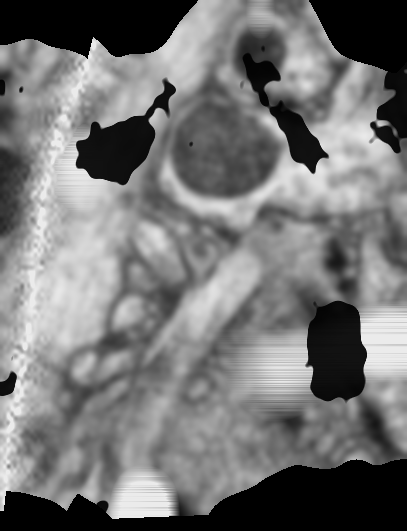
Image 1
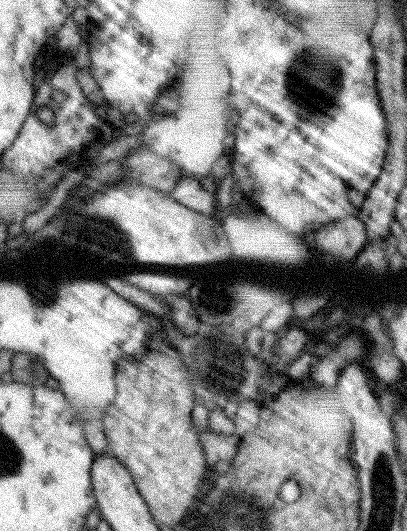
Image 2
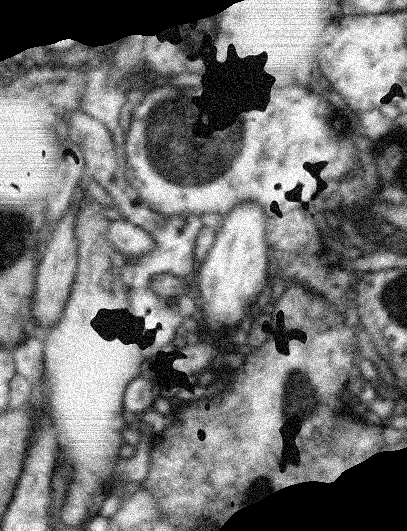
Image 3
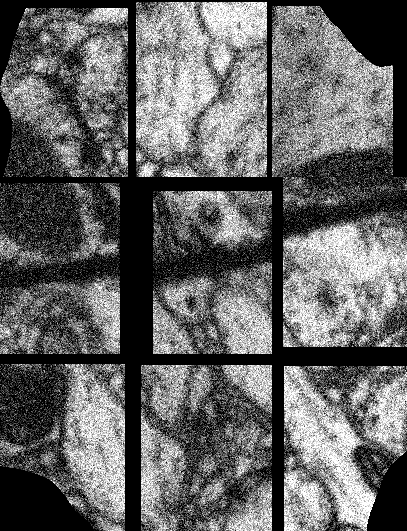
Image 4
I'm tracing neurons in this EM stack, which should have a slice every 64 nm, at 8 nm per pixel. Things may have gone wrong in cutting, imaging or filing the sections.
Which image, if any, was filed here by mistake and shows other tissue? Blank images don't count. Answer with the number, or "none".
2

